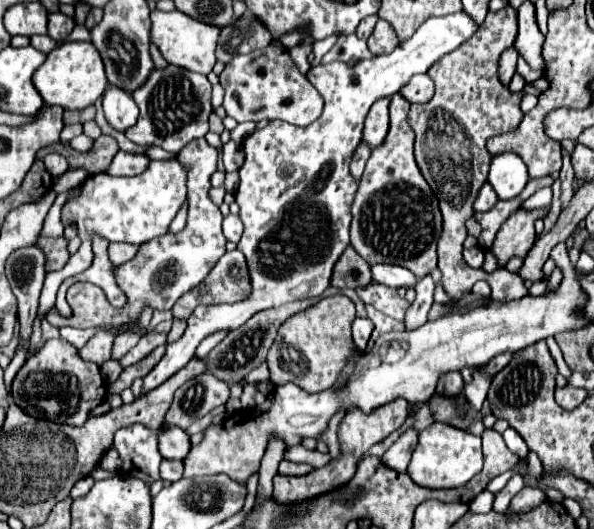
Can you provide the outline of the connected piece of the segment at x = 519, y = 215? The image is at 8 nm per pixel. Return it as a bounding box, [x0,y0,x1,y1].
[492,207,550,267]

